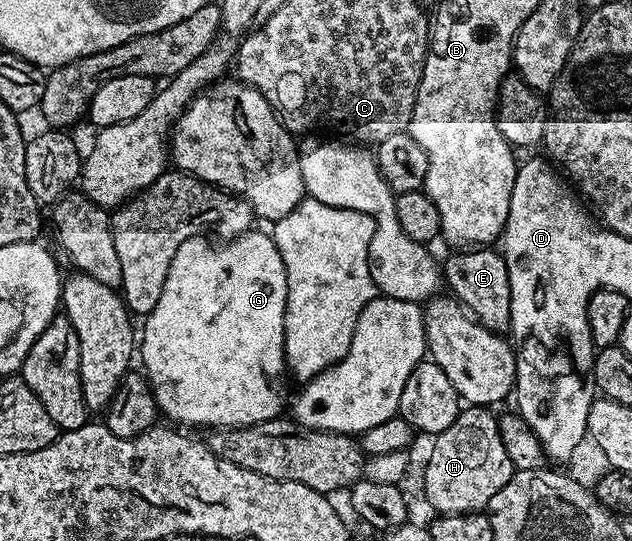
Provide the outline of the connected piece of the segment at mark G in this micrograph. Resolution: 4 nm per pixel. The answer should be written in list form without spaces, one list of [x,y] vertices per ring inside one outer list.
[[[249,230],[235,236],[232,240],[217,242],[207,235],[195,236],[174,254],[174,262],[170,262],[170,270],[166,274],[166,286],[162,286],[162,298],[158,298],[158,306],[143,321],[144,336],[138,340],[138,360],[141,360],[143,371],[151,385],[156,399],[156,407],[164,412],[177,425],[201,424],[207,430],[227,430],[250,424],[260,424],[263,420],[275,420],[281,415],[280,407],[284,404],[284,376],[286,380],[286,365],[284,363],[284,315],[288,301],[288,279],[286,266],[282,262],[282,254],[278,254],[278,246],[273,242],[267,231]]]

